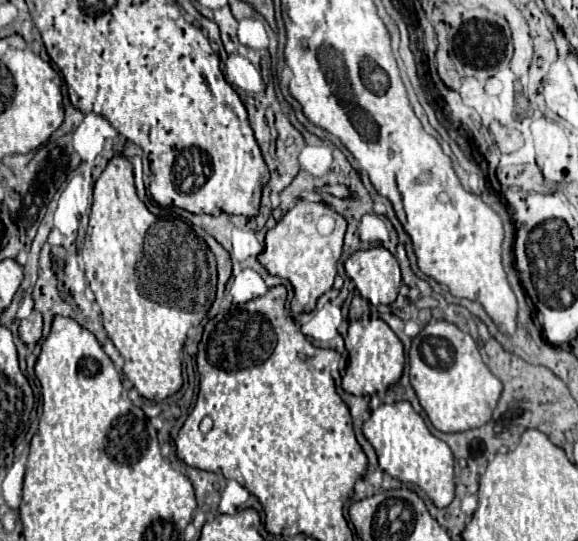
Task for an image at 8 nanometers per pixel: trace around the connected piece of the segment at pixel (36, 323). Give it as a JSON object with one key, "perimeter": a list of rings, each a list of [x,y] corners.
{"perimeter":[[[32,311],[32,315],[28,319],[20,321],[20,339],[34,347],[42,337],[42,315],[40,311]]]}

